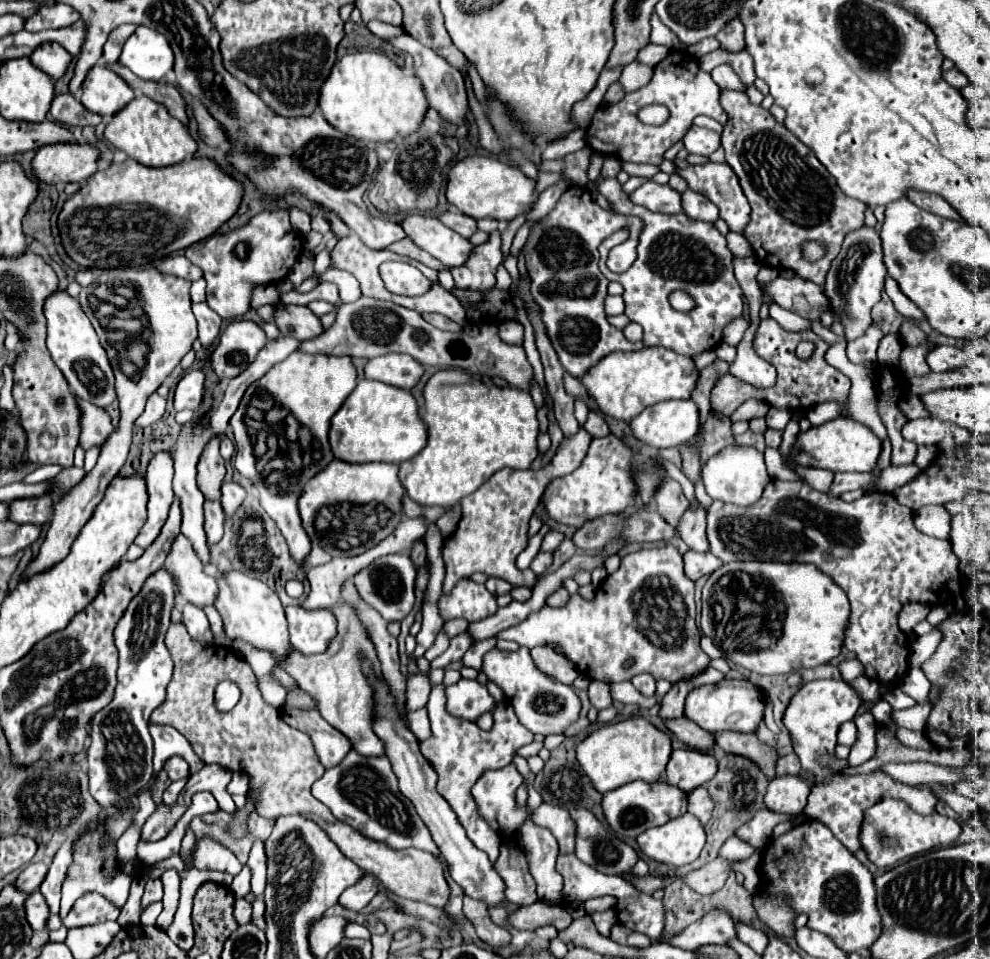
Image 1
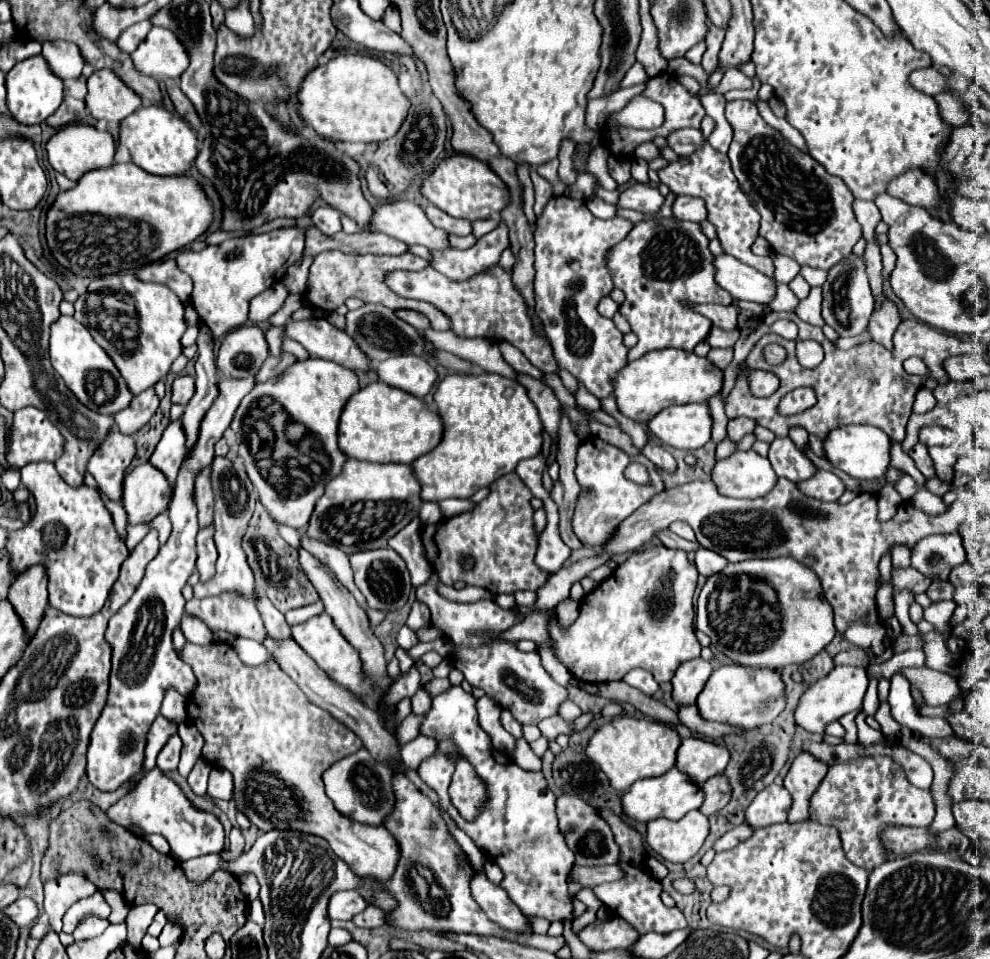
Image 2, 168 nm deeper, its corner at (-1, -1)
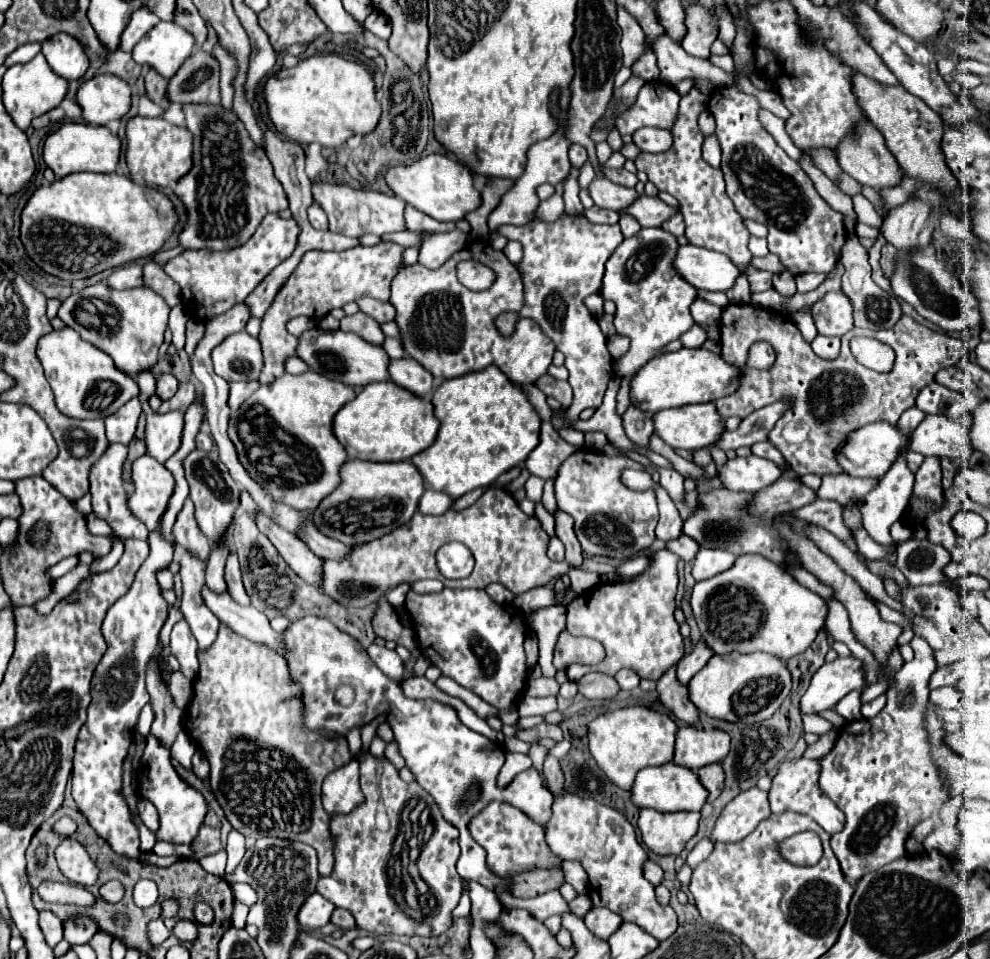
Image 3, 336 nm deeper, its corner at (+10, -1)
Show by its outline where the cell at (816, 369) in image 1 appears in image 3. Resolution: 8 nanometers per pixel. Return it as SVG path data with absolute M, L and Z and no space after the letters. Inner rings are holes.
M728 304L722 308L720 346L724 360L744 370L740 388L732 396L716 400L720 416L746 418L750 412L766 404L772 404L776 400L790 400L788 412L784 412L780 422L770 432L768 440L782 452L798 476L816 474L820 478L826 474L844 474L844 470L840 470L836 464L836 448L844 444L844 436L848 432L880 420L896 424L902 412L914 406L920 388L934 382L934 374L938 370L956 366L956 362L968 352L966 342L960 338L940 334L918 324L910 316L902 316L890 330L874 332L852 328L842 336L838 358L822 360L812 352L810 344L804 342L800 330L790 322L788 316L764 310L754 304ZM854 336L878 338L880 342L892 346L896 352L894 368L886 374L880 374L858 364L848 346ZM754 342L768 342L774 348L776 360L772 368L746 368L748 350Z

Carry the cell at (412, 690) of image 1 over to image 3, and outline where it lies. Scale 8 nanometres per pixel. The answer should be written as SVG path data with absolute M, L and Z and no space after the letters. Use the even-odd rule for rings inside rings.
M390 742L390 744L386 746L386 760L388 760L396 770L402 770L402 768L404 768L404 760L402 760L402 756L398 754L396 742Z

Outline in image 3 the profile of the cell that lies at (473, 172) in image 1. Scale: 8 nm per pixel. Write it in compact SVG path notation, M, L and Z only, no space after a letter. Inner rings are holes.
M430 154L412 164L392 166L384 174L384 180L398 198L440 222L456 222L480 206L480 192L474 188L468 168L444 154Z

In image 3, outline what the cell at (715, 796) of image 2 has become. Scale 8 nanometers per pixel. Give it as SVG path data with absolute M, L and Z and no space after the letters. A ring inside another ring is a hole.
M720 762L718 764L708 764L706 768L696 770L696 774L698 774L700 782L704 784L704 788L710 792L708 802L714 802L724 788L724 770L722 770Z

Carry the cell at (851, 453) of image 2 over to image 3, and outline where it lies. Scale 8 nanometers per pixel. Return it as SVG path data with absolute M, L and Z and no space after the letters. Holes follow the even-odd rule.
M874 422L874 424L868 424L848 436L846 444L838 452L838 462L850 476L880 478L892 468L892 464L900 458L900 454L904 450L908 450L908 442L910 442L908 436L904 436L898 426L888 424L888 422Z

